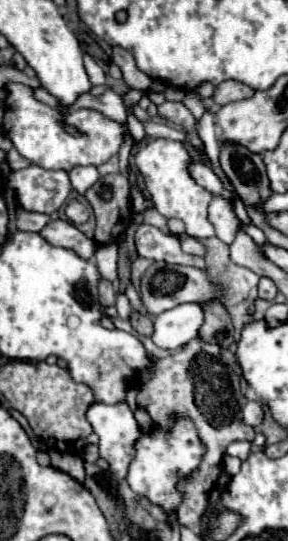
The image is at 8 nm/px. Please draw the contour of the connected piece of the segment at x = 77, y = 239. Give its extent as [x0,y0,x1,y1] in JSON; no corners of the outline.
[39,219,97,259]

